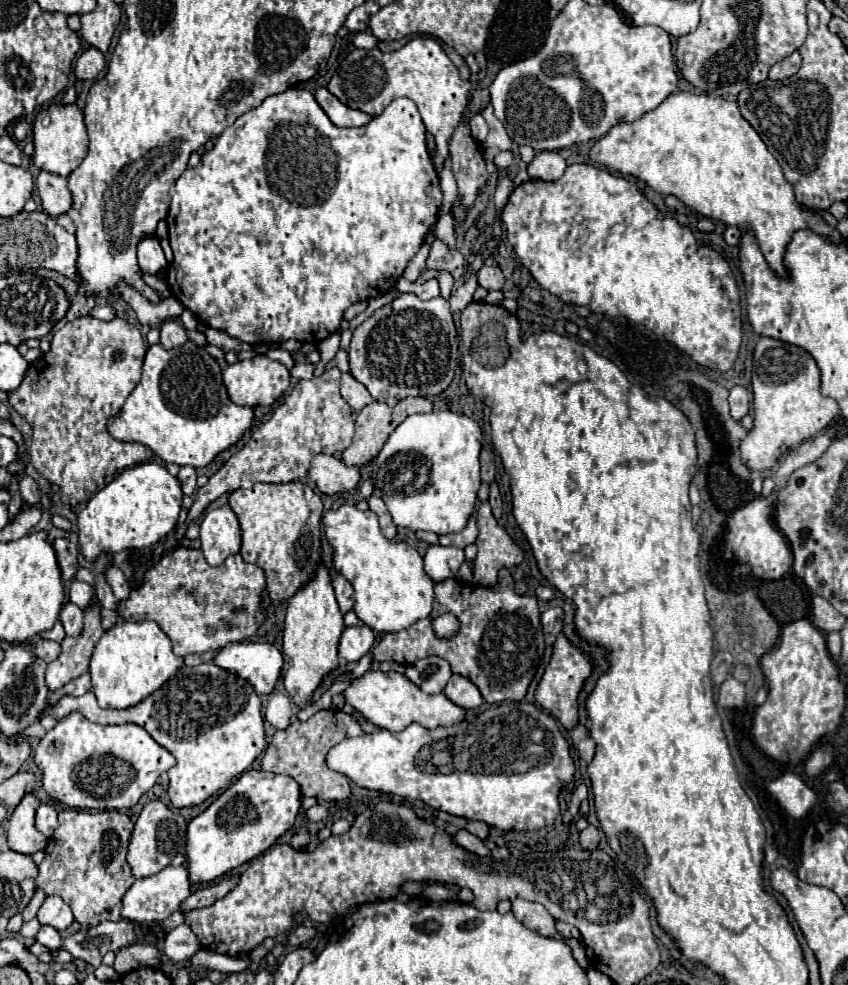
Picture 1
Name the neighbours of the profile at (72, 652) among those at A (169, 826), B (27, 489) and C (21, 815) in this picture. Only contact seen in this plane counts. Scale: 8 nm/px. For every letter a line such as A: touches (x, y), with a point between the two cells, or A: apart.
A: apart
B: apart
C: apart

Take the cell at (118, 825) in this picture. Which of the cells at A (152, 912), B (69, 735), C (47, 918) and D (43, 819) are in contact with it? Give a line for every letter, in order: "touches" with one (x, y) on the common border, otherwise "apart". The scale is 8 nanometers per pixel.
A: touches (122, 898)
B: touches (95, 810)
C: touches (64, 902)
D: touches (57, 824)

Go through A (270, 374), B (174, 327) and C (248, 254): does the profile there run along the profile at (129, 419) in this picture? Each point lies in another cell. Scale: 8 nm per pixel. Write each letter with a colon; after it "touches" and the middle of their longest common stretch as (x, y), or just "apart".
A: touches (229, 396)
B: touches (172, 347)
C: apart

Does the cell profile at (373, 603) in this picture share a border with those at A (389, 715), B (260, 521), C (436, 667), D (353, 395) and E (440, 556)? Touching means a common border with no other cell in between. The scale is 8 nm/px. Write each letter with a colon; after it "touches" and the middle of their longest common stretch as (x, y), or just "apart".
A: apart
B: touches (321, 522)
C: apart
D: apart
E: touches (426, 572)

